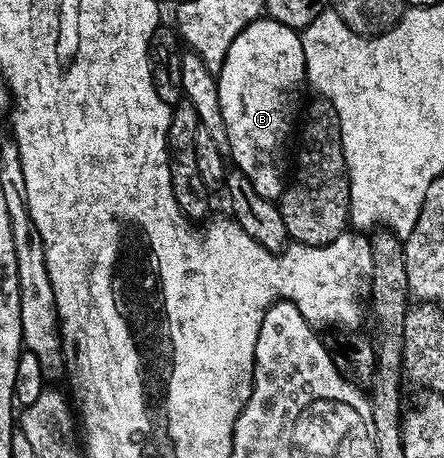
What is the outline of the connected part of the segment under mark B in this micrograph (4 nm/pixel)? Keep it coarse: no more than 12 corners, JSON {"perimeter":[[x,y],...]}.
{"perimeter":[[257,19],[216,77],[230,161],[266,200],[306,89],[297,30]]}

